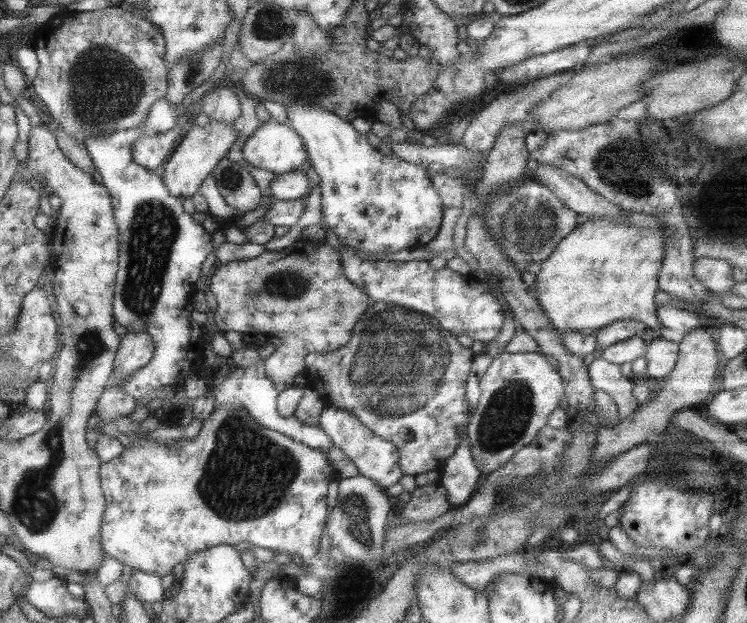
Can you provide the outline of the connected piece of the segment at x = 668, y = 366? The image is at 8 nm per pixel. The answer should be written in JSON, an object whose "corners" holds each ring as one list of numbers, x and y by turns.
{"corners":[[662,338,654,339,646,347,647,370,644,376,648,378,664,378,672,372,679,353,679,344,676,341]]}

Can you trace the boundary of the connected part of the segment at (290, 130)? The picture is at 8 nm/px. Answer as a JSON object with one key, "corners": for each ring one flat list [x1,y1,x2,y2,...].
{"corners":[[273,118,268,122,260,123,259,129,245,143,243,154,250,164,278,174,305,169,310,160,303,137,289,123,282,124]]}

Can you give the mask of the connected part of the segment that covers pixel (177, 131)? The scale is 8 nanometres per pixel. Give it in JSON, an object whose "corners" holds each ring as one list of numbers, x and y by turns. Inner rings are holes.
{"corners":[[178,126,166,134,143,136,134,144,134,162,155,171,169,161,188,130]]}

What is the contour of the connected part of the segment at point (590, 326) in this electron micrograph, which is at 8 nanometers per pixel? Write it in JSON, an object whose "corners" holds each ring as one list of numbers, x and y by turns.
{"corners":[[625,211,622,214,622,220,620,222,608,222,603,221,600,218,596,220,589,220,582,224,579,224,568,236,565,236,560,243,556,245,554,252,541,262,540,272,536,274,536,292,534,293,535,300,538,300,542,311,546,312,546,318,550,320,550,324,560,335,572,334,572,332,580,332,580,334,595,334,600,328,604,328,607,324,612,324,618,320,636,320,636,322,642,322,647,327,652,328,659,335,662,334,662,326,658,324,658,318,656,318,657,305,654,300,656,292,658,291,658,270,662,267,664,262,664,251,666,251,666,230,662,228,662,222,656,218,656,216,650,216,650,214,644,214,644,212]]}

